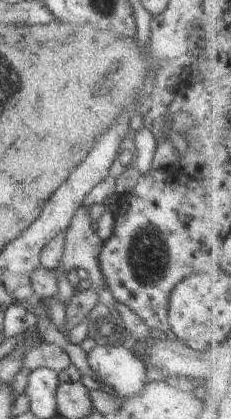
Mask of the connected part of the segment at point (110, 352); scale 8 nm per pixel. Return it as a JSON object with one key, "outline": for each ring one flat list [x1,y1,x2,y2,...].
{"outline":[[115,345,96,346,88,352,87,360,92,370,105,379,102,385,107,384,112,387,122,399,138,395,146,387,146,383,151,382,146,372,145,363,136,354,124,347]]}

